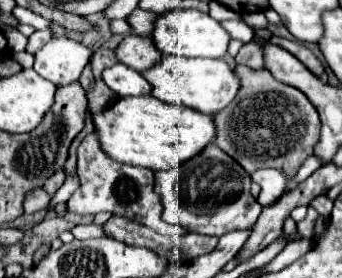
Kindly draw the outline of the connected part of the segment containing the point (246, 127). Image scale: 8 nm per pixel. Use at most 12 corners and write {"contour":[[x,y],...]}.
{"contour":[[237,65],[241,91],[217,147],[245,171],[293,175],[319,115],[269,69]]}

